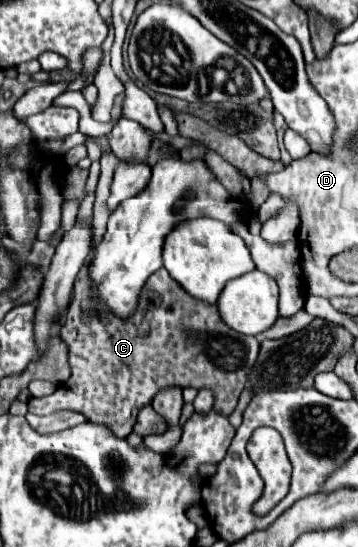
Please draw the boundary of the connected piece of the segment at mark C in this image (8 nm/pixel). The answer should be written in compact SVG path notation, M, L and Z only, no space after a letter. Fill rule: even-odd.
M90 264L80 270L74 282L72 302L60 328L60 338L68 346L72 376L50 396L30 398L28 412L48 416L60 410L72 410L84 414L92 424L106 426L116 438L126 438L136 424L140 408L152 404L154 396L170 386L208 388L214 392L214 410L230 416L260 348L254 336L228 328L216 304L194 300L170 278L166 268L160 268L146 280L132 316L114 316L96 298ZM92 308L96 314L90 314Z

